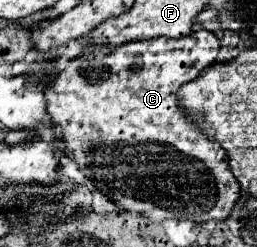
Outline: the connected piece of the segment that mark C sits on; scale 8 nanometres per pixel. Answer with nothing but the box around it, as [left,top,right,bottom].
[45,29,241,221]

